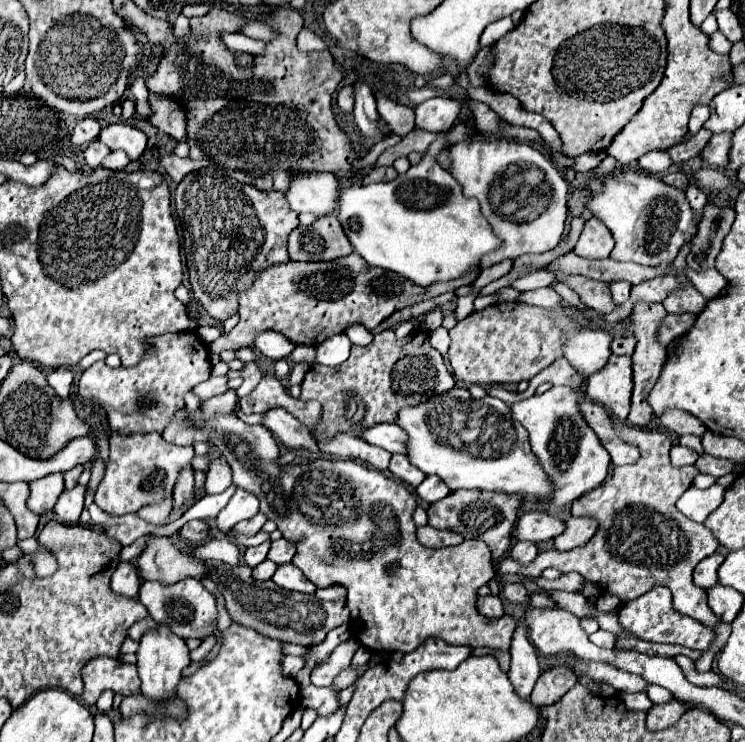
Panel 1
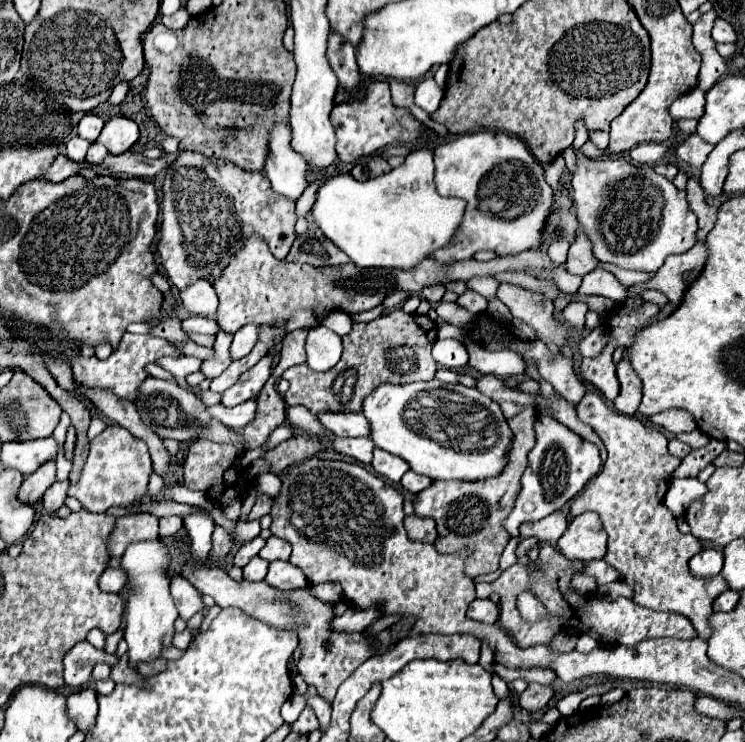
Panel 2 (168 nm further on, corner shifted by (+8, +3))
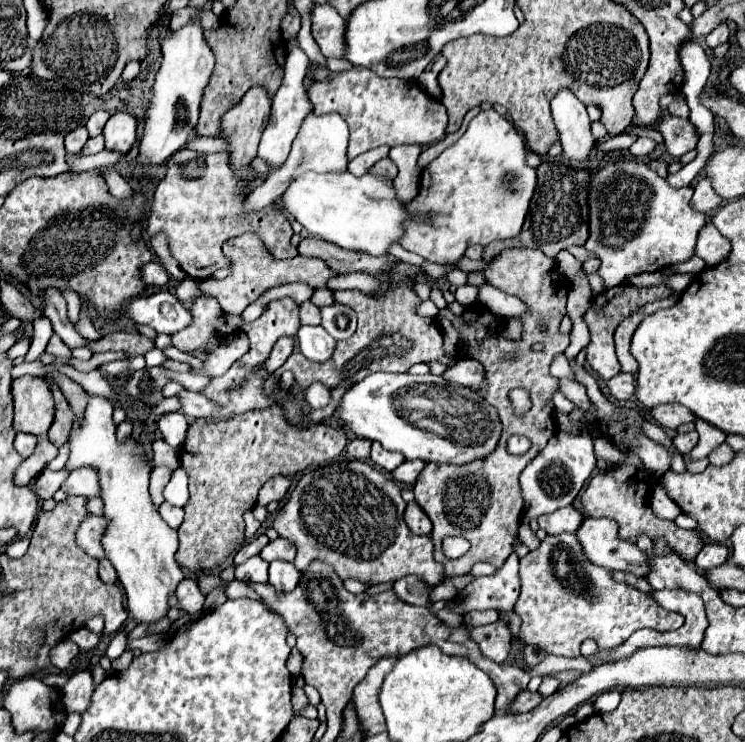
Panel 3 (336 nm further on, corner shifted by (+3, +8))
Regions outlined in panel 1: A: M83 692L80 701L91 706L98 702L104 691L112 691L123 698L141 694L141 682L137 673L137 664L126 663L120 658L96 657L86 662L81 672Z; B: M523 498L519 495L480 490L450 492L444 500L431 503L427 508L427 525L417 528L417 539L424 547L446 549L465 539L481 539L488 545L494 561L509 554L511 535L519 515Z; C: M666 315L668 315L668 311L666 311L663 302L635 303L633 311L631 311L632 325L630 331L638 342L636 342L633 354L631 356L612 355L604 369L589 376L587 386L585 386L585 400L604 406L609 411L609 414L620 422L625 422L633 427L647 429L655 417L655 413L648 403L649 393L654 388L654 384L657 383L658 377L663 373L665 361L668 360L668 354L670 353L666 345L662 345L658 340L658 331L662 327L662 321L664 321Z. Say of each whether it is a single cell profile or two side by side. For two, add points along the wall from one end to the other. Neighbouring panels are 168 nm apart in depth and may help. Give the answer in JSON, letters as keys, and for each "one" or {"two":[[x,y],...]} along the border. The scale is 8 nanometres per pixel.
{"A":"one","B":{"two":[[427,525],[458,532],[465,538]]},"C":{"two":[[631,356],[633,385],[630,409],[625,421]]}}

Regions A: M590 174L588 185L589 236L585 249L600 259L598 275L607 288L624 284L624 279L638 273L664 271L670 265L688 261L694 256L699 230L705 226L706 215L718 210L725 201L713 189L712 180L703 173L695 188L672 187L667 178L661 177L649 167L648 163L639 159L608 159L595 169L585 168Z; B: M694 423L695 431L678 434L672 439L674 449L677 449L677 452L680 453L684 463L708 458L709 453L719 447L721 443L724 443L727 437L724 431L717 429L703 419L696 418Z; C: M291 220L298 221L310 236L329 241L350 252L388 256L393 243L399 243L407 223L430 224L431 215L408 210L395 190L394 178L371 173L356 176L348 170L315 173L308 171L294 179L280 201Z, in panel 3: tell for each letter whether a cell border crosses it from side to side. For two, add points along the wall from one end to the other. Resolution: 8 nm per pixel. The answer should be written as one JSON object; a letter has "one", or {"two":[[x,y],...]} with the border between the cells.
{"A":{"two":[[694,189],[690,199],[691,204],[697,210],[706,214]]},"B":{"two":[[697,430],[698,440],[696,444],[690,450],[680,454]]},"C":"one"}

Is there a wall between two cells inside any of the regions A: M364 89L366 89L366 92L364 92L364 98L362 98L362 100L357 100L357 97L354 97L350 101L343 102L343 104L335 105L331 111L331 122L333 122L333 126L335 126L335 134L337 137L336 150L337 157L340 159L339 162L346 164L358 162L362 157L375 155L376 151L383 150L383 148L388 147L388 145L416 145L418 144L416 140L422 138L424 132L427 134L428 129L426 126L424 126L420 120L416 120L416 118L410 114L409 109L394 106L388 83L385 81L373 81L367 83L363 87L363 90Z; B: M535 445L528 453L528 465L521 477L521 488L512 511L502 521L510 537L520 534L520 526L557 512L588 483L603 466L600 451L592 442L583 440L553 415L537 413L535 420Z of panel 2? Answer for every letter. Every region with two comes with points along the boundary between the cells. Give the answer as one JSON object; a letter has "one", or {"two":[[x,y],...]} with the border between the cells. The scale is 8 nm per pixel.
{"A":"one","B":"one"}

